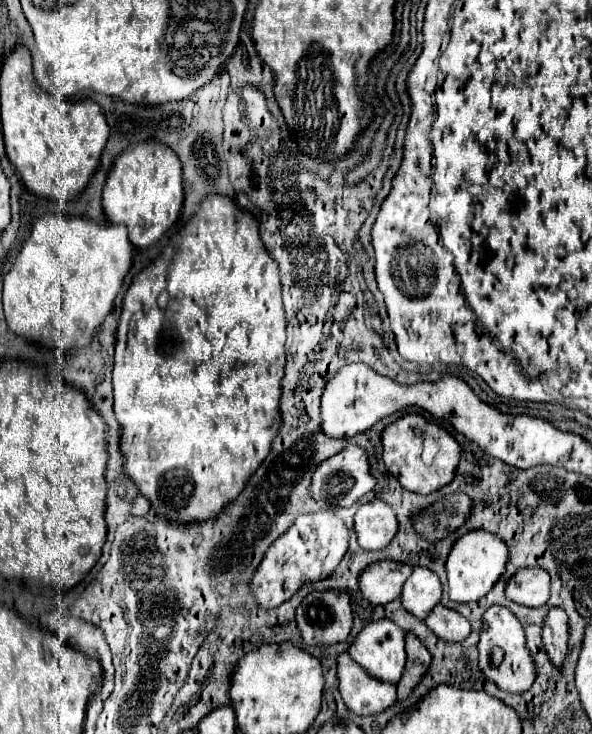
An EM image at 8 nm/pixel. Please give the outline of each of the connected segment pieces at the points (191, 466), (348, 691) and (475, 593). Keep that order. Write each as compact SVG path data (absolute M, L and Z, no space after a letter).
M212 195L208 199L204 199L200 203L200 209L194 213L194 217L186 223L186 227L172 239L172 243L164 249L164 253L150 261L130 283L128 287L128 293L124 297L124 303L122 303L122 315L120 315L120 323L118 323L118 331L116 331L116 357L114 357L114 371L112 371L112 383L114 383L114 413L116 413L116 419L120 421L122 425L122 451L124 451L124 457L126 457L126 473L134 479L136 487L140 489L140 493L150 501L152 505L152 511L156 515L162 515L166 517L168 521L186 521L186 523L196 523L196 521L204 521L204 519L210 519L212 515L218 515L220 509L224 505L228 505L230 501L234 501L238 497L238 493L244 489L246 481L254 475L254 471L260 467L260 463L266 459L266 455L270 453L270 445L272 445L272 439L276 437L278 433L278 427L280 427L280 411L278 411L278 401L280 401L280 381L284 377L284 343L286 343L286 317L284 317L284 309L282 309L282 285L280 285L280 279L278 279L278 263L272 259L272 255L268 253L268 249L264 249L264 243L260 241L260 229L256 229L256 219L252 213L240 209L240 205L236 205L234 199L230 197L220 197L220 195Z
M348 653L338 655L336 677L342 701L356 715L376 715L396 703L396 685L374 679Z
M468 531L450 549L450 555L446 559L446 573L448 573L448 597L456 603L470 603L484 597L492 585L498 581L498 577L504 573L508 549L502 539L488 531Z

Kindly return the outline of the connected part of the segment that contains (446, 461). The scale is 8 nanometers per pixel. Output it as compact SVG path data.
M408 413L382 431L382 461L406 491L428 495L452 481L460 461L460 445L442 427L418 413Z

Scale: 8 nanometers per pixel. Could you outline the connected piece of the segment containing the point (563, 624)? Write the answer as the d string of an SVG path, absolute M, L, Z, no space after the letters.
M552 607L542 625L542 645L554 665L560 665L568 643L568 617L560 607Z

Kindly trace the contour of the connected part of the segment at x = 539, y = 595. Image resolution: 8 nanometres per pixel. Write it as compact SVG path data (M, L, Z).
M526 567L514 573L506 583L506 597L518 605L540 607L550 595L550 575L540 567Z

